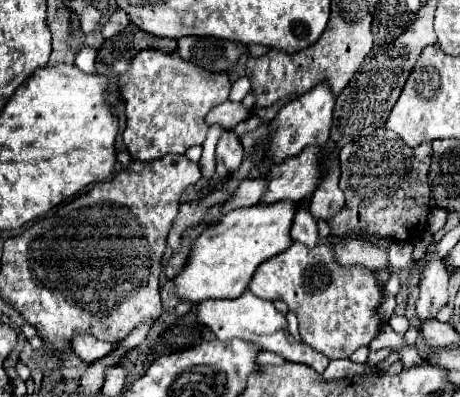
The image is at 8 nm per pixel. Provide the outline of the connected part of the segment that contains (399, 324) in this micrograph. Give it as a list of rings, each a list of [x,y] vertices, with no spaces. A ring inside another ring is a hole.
[[[392,314],[392,318],[390,318],[390,322],[388,322],[390,326],[392,326],[392,330],[394,332],[398,332],[398,334],[406,334],[406,330],[410,328],[410,324],[408,324],[408,318],[406,316],[396,316],[396,314]]]

